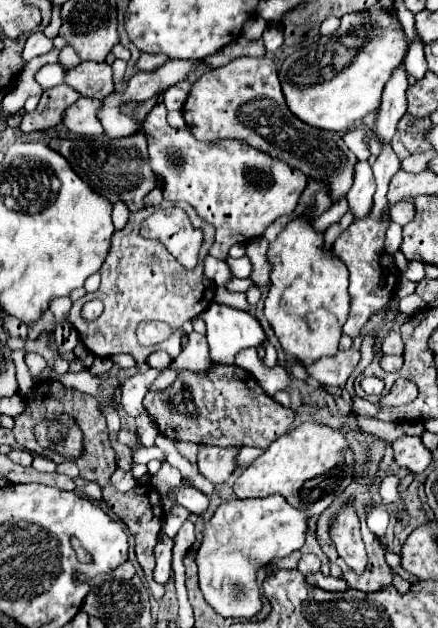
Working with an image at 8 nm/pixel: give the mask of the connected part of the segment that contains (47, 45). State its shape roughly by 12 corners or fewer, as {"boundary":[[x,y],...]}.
{"boundary":[[35,31],[29,35],[23,59],[45,55],[53,49],[53,41]]}

